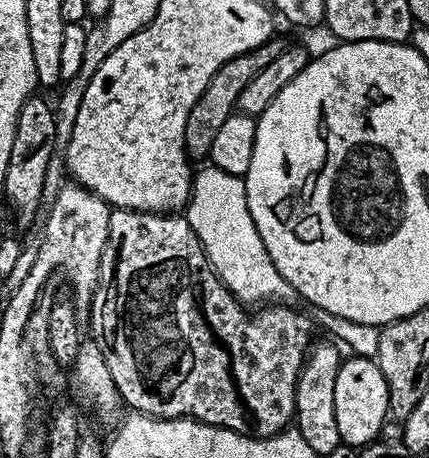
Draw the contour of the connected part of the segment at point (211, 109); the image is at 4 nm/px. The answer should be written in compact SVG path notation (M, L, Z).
M279 38L269 39L259 48L248 50L246 53L227 60L221 65L219 72L215 72L215 76L211 76L207 88L203 88L203 96L199 96L199 100L195 100L195 108L191 108L191 112L187 116L185 152L190 159L208 159L211 144L215 141L215 136L218 134L220 126L223 125L223 120L229 114L234 113L239 100L239 92L243 92L247 80L251 80L251 76L255 76L263 68L267 68L267 64L271 64L284 49L285 44L279 41Z

